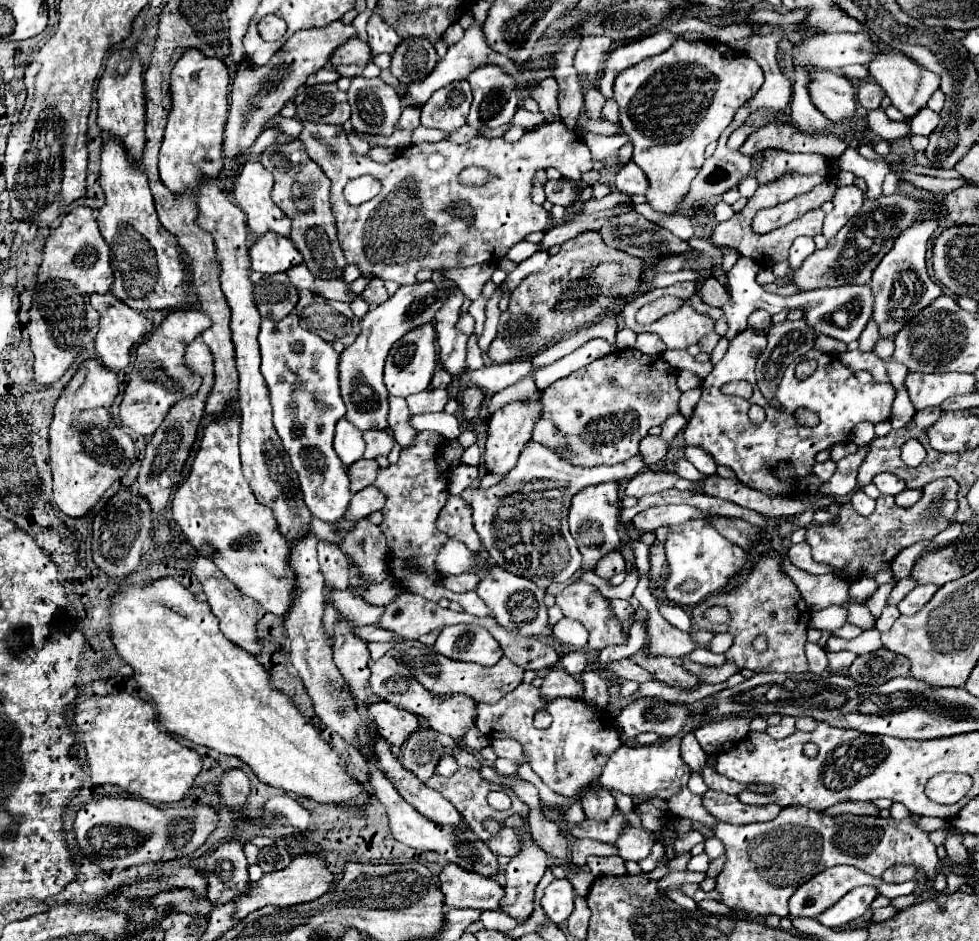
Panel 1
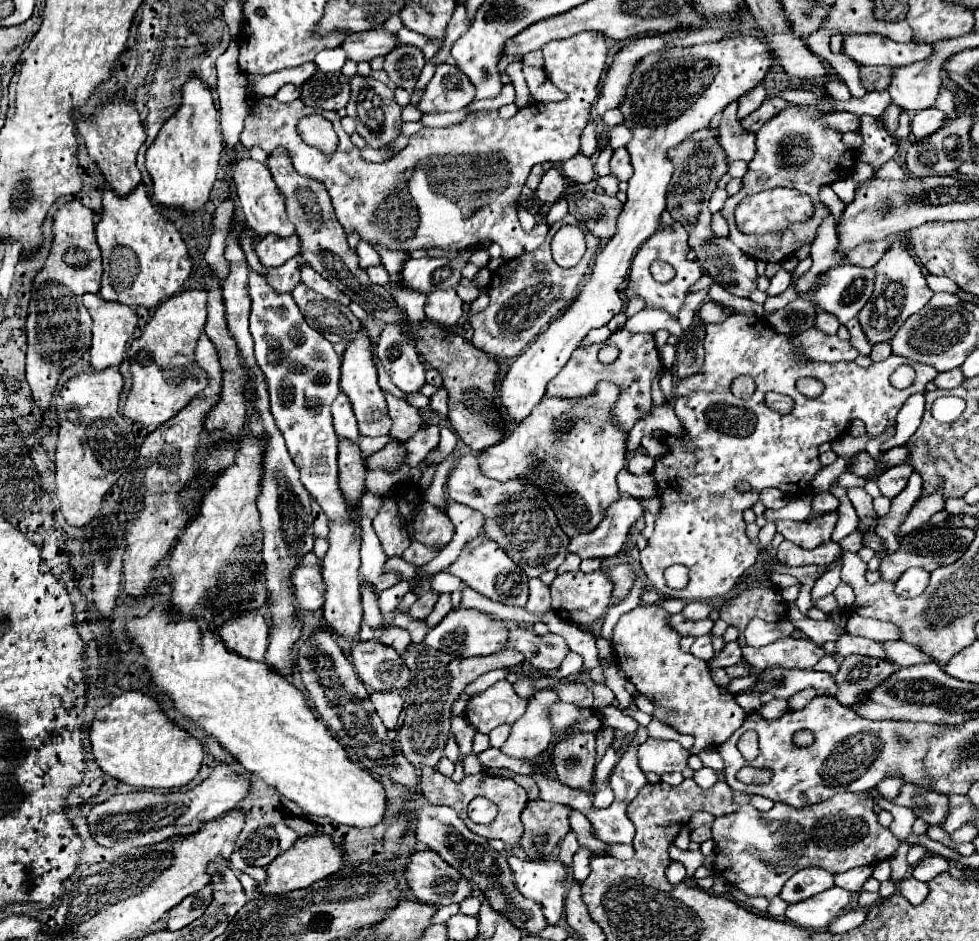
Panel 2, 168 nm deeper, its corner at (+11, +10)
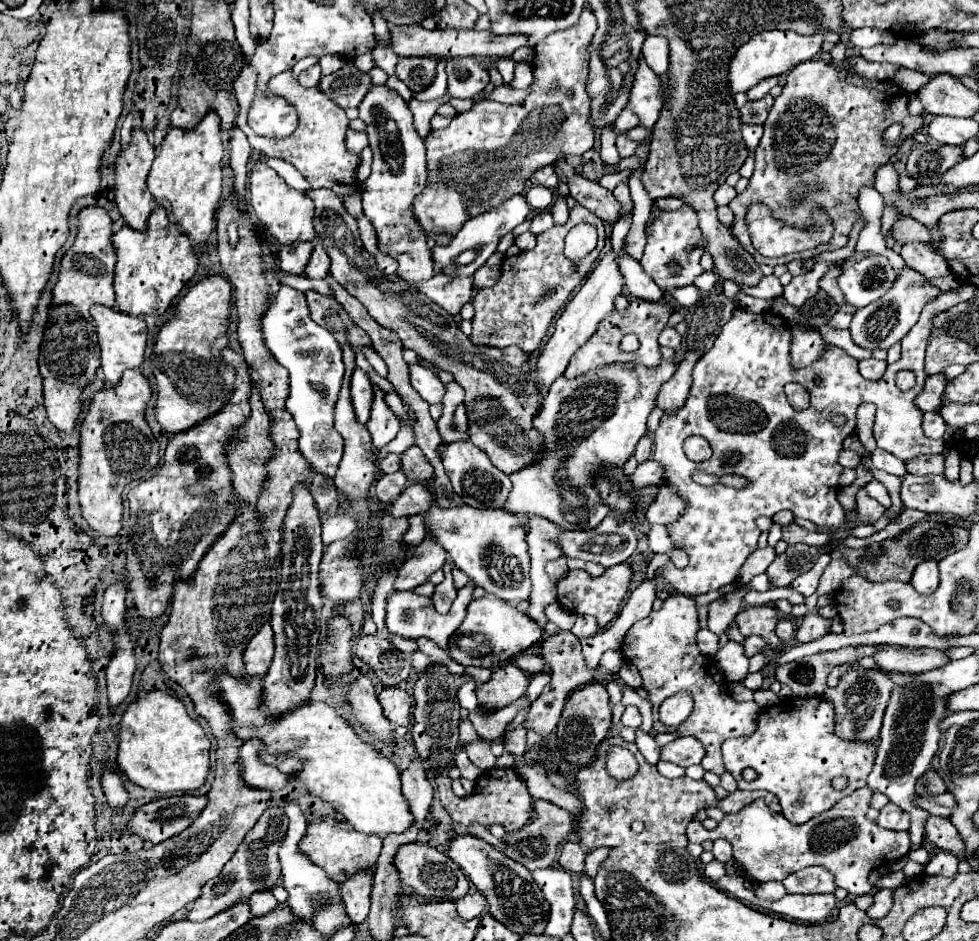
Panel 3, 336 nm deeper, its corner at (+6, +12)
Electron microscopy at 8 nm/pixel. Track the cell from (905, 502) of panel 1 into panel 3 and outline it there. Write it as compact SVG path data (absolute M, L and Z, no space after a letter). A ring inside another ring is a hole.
M919 455L907 461L907 471L913 475L935 475L943 473L943 455Z

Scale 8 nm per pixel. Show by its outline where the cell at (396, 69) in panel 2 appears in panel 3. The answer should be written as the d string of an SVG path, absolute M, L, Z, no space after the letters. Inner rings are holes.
M407 57L407 59L399 59L395 67L395 75L413 93L417 93L431 85L435 77L435 65L437 65L437 59L433 57Z

